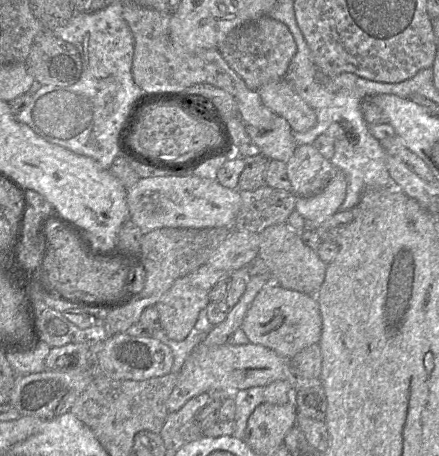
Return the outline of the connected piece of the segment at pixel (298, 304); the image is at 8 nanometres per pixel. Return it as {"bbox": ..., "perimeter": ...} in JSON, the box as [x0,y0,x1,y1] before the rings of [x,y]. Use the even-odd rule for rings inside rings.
{"bbox":[240,283,322,360],"perimeter":[[[269,283],[254,298],[240,329],[250,343],[262,345],[290,360],[304,348],[318,344],[320,341],[322,319],[316,296],[287,290],[276,283]]]}

